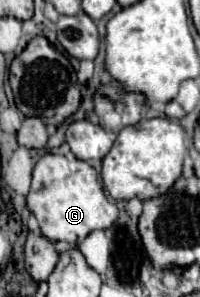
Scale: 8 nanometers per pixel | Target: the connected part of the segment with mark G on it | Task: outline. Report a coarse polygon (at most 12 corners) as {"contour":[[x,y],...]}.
{"contour":[[46,153],[26,201],[44,237],[76,247],[118,209],[94,167]]}

